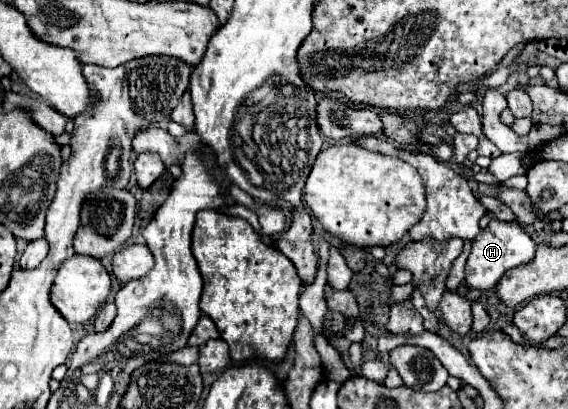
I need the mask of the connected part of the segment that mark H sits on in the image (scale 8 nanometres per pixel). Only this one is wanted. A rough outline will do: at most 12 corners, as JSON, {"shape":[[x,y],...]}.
{"shape":[[492,219],[472,241],[464,281],[494,289],[530,263],[536,243],[518,221]]}

